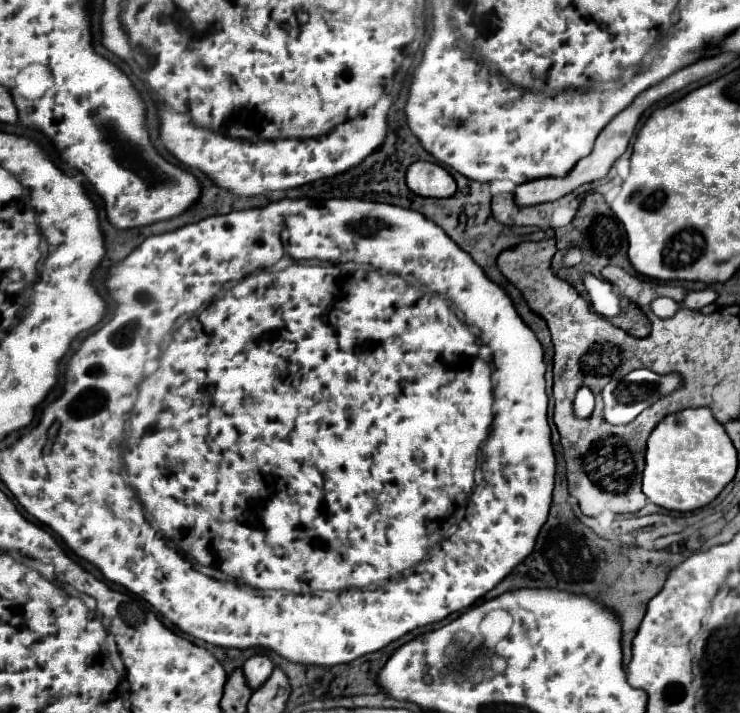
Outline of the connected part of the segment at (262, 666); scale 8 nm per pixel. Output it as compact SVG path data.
M255 655L255 657L247 659L243 665L243 675L247 677L247 685L253 691L259 689L271 673L273 673L273 663L265 655Z

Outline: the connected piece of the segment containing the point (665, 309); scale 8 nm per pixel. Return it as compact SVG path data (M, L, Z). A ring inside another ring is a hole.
M660 297L651 303L651 309L659 318L665 319L676 313L677 303L667 297Z

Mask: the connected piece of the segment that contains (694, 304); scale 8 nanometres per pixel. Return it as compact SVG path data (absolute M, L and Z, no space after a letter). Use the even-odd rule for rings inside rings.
M705 289L705 291L689 291L685 301L679 303L678 308L681 306L687 306L692 310L701 310L703 305L709 305L713 303L718 297L716 291L713 289Z

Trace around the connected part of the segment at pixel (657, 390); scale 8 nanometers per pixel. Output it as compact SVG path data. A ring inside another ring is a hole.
M635 369L631 373L627 373L621 379L613 379L605 385L603 389L603 403L605 403L605 421L611 425L627 425L631 423L643 409L651 407L655 401L659 401L665 395L675 393L677 389L683 387L683 377L679 373L667 373L667 375L659 375L653 373L649 369Z

